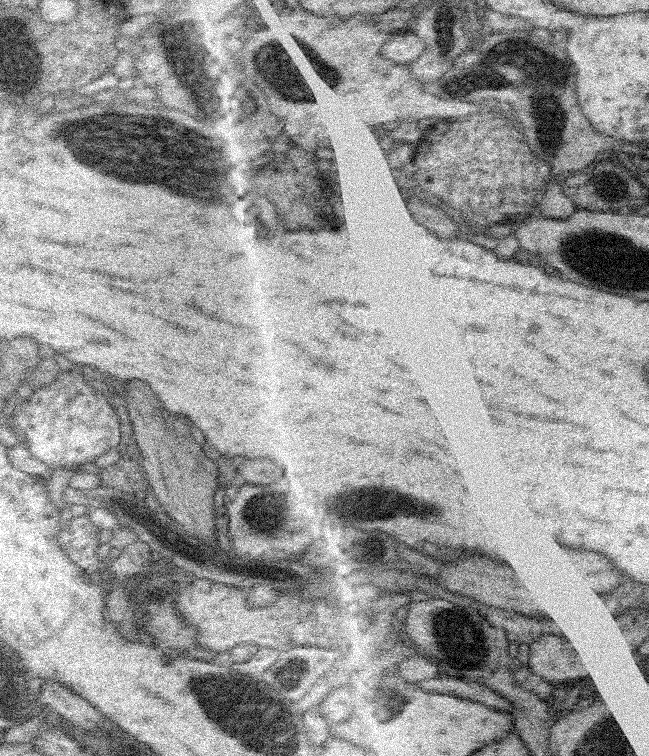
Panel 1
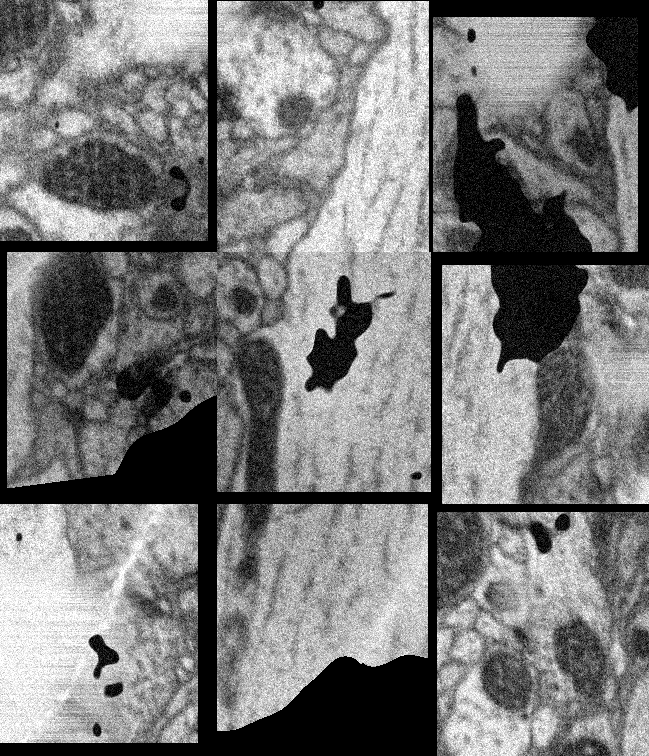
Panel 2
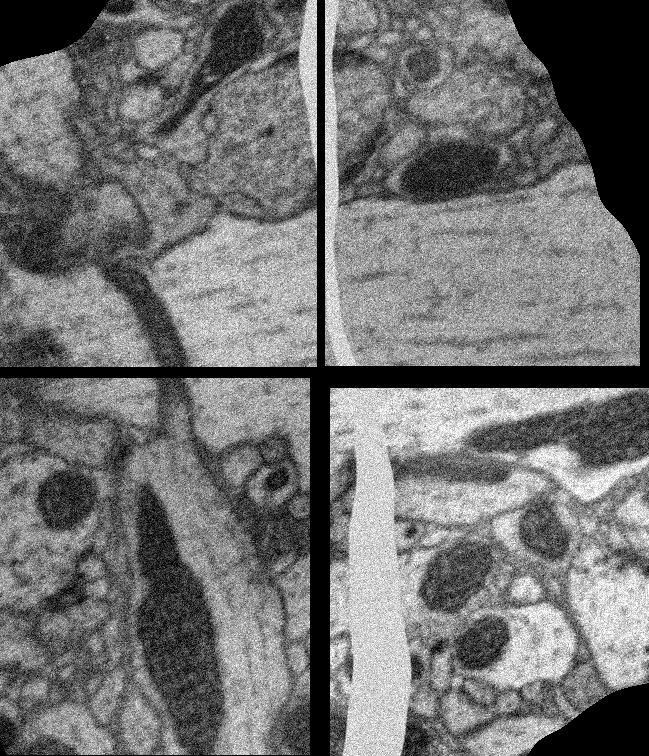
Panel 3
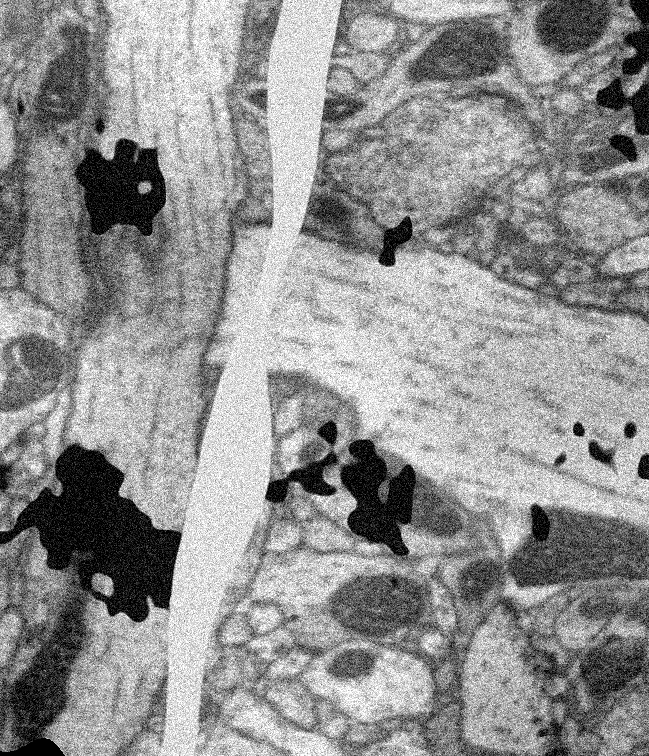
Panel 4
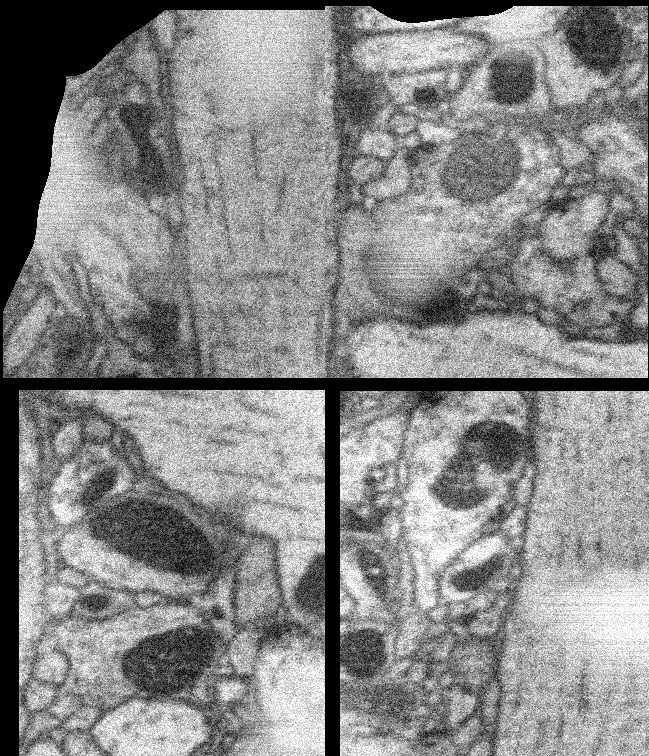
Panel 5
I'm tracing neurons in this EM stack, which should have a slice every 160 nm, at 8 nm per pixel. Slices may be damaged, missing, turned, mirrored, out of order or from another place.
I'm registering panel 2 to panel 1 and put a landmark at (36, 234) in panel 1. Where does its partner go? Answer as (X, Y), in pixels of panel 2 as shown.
(477, 302)

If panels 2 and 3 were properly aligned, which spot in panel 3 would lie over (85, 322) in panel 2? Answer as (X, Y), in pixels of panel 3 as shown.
(472, 151)

